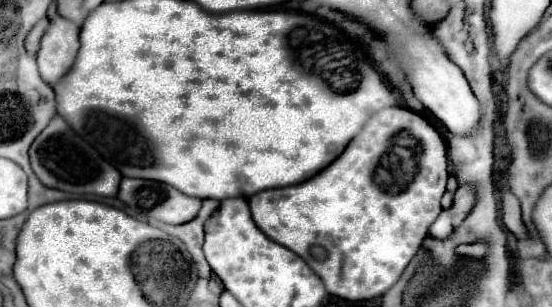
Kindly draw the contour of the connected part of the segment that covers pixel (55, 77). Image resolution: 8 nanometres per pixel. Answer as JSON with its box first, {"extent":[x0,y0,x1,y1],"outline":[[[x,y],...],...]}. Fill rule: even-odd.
{"extent":[38,16,80,86],"outline":[[[62,16],[50,20],[50,26],[42,36],[42,46],[38,52],[40,76],[48,86],[56,86],[60,78],[70,72],[80,48],[78,32],[80,28],[64,20]]]}

